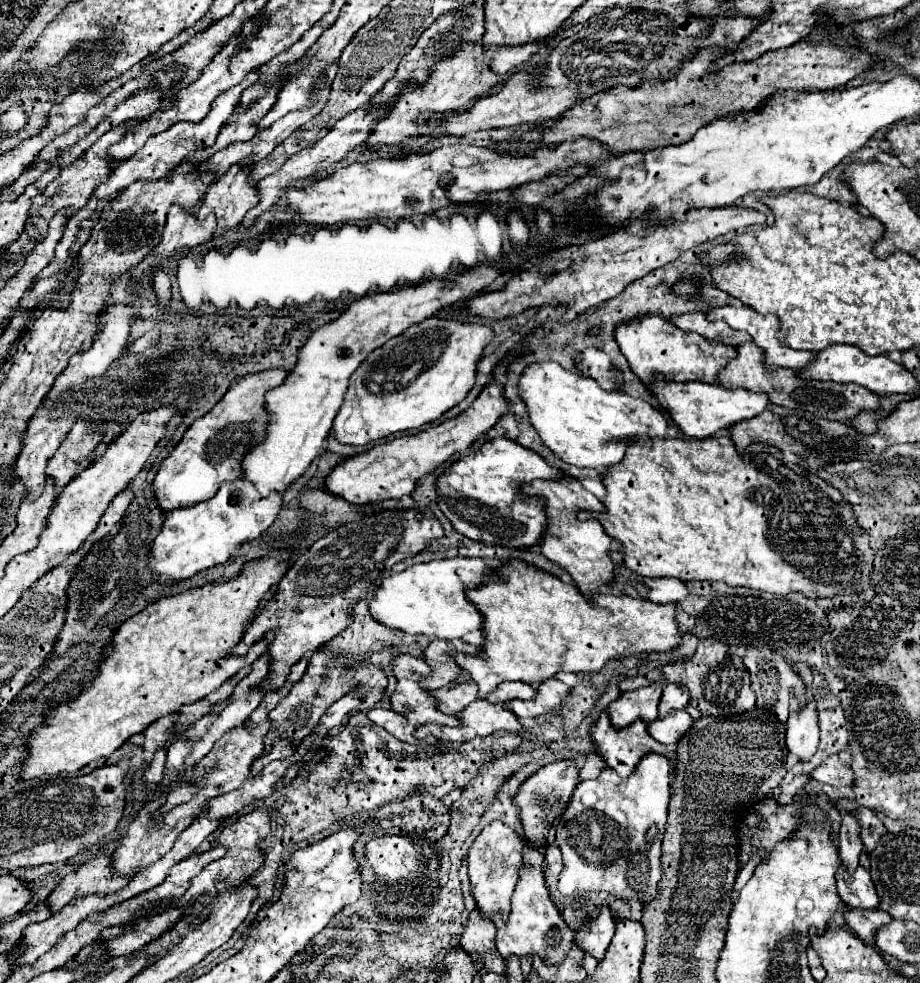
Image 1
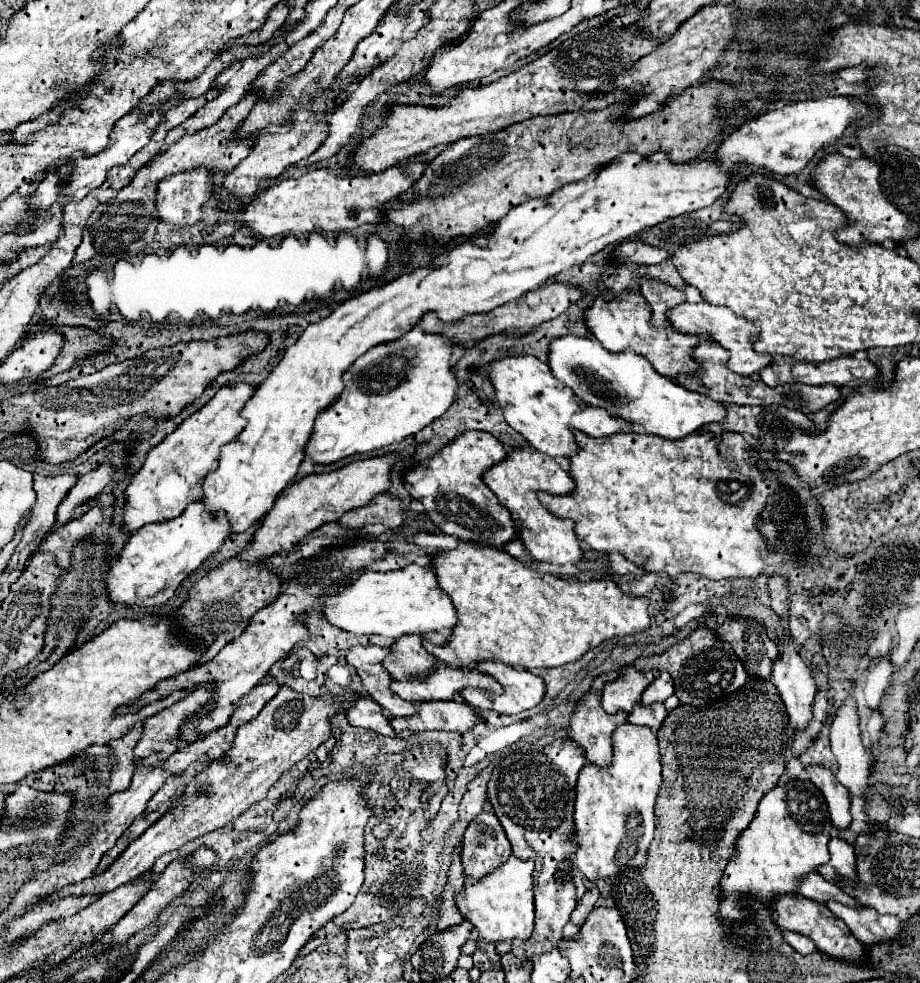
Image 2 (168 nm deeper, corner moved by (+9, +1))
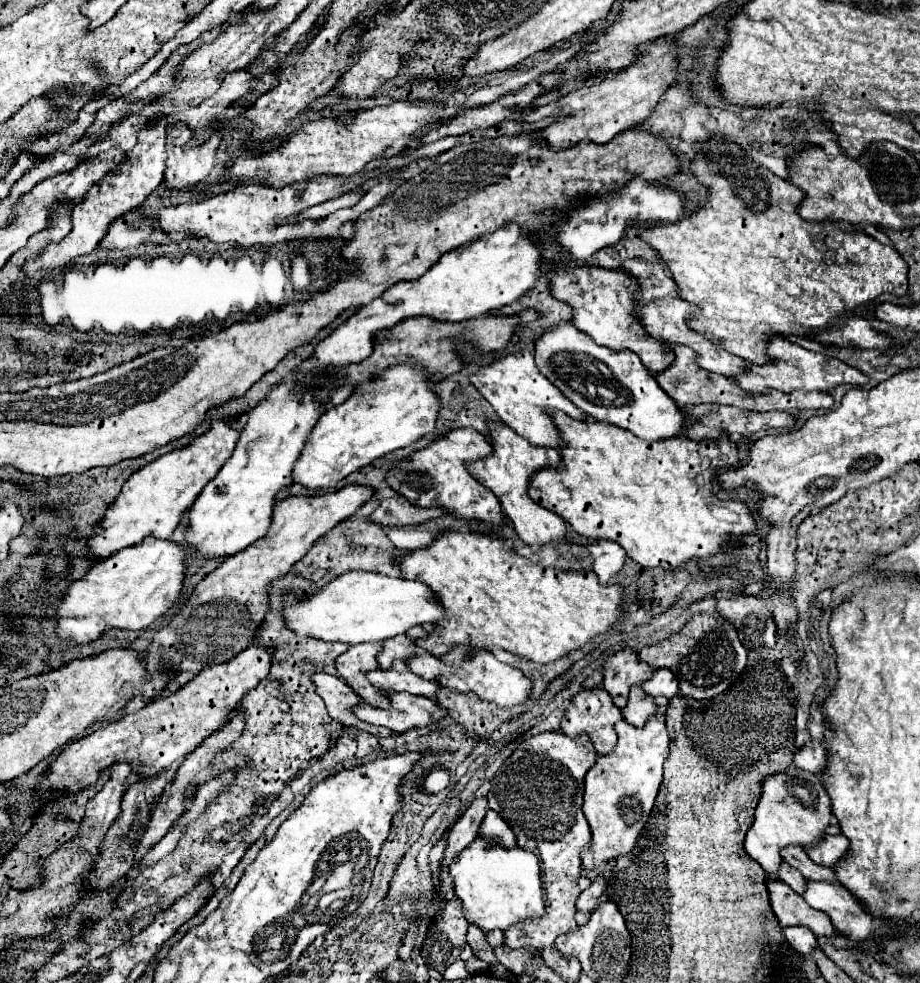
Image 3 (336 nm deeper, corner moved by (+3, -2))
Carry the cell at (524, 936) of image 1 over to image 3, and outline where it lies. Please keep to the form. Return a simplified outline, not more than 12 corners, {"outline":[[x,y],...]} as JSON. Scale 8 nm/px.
{"outline":[[475,838],[449,874],[485,932],[545,914],[539,858]]}

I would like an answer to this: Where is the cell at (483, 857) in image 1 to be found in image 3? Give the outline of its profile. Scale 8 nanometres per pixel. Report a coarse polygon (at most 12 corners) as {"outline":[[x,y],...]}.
{"outline":[[493,810],[481,822],[479,836],[515,848],[515,834]]}

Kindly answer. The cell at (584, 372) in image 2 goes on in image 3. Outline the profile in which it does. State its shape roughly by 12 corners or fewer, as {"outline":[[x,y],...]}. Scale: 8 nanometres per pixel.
{"outline":[[573,324],[535,362],[577,408],[647,442],[687,416],[631,350]]}

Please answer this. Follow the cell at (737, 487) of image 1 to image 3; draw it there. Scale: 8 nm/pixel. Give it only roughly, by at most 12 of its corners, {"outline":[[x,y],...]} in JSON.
{"outline":[[553,420],[529,496],[643,568],[743,548],[755,512],[713,478],[727,436],[645,442]]}

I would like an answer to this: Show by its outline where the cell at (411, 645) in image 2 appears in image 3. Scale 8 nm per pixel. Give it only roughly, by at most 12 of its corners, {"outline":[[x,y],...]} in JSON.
{"outline":[[407,634],[383,642],[377,656],[381,668],[391,668],[395,660],[409,660],[415,640]]}

